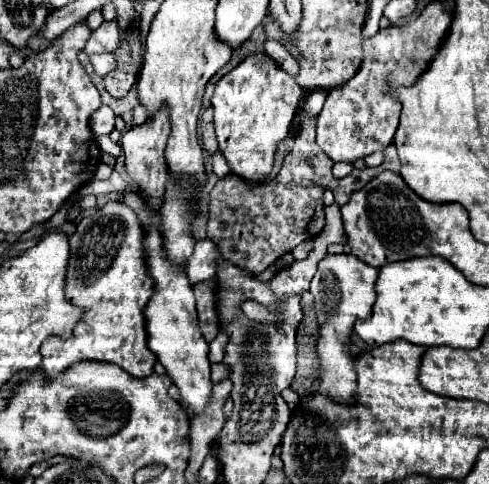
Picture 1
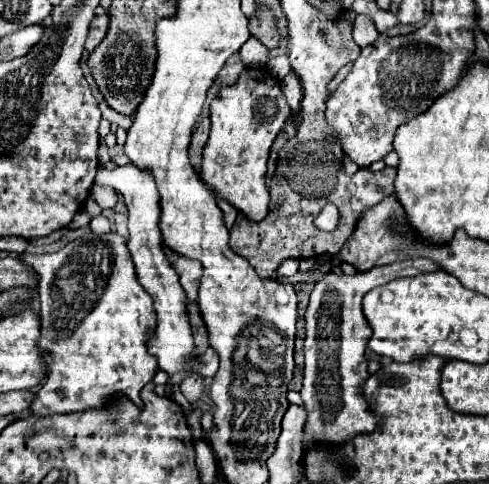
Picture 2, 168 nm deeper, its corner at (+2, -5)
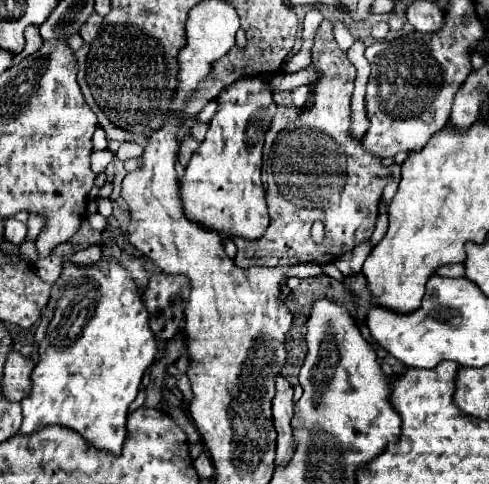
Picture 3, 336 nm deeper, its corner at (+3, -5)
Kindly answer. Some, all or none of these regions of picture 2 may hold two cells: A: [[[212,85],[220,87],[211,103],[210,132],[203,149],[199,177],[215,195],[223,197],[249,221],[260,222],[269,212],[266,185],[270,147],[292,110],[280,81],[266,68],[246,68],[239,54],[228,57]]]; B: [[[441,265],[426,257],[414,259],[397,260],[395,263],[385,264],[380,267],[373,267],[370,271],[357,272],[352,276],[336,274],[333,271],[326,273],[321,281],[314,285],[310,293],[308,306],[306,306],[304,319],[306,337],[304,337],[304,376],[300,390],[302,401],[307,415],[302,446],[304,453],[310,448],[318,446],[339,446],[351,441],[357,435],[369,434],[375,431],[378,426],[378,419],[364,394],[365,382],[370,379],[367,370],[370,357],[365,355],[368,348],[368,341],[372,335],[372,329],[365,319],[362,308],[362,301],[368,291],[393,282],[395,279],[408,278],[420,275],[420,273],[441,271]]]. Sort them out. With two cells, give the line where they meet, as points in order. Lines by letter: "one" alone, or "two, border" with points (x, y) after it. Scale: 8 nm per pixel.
A: two, border (246, 68), (238, 75), (234, 82), (221, 88)
B: one

